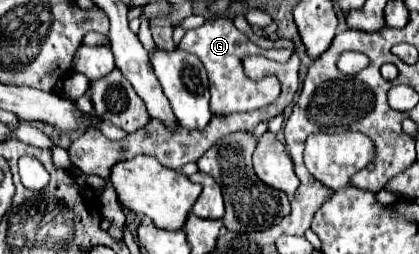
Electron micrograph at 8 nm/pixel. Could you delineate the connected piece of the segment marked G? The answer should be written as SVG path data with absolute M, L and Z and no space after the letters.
M213 18L207 20L197 30L187 30L183 36L181 50L187 50L191 54L197 54L199 60L205 64L209 82L211 82L211 112L213 114L231 114L231 112L249 112L263 108L279 96L279 80L275 76L265 76L261 80L251 80L243 72L243 58L259 54L275 62L287 62L287 58L293 54L291 50L265 50L253 44L245 34L235 32L235 26L229 18Z

